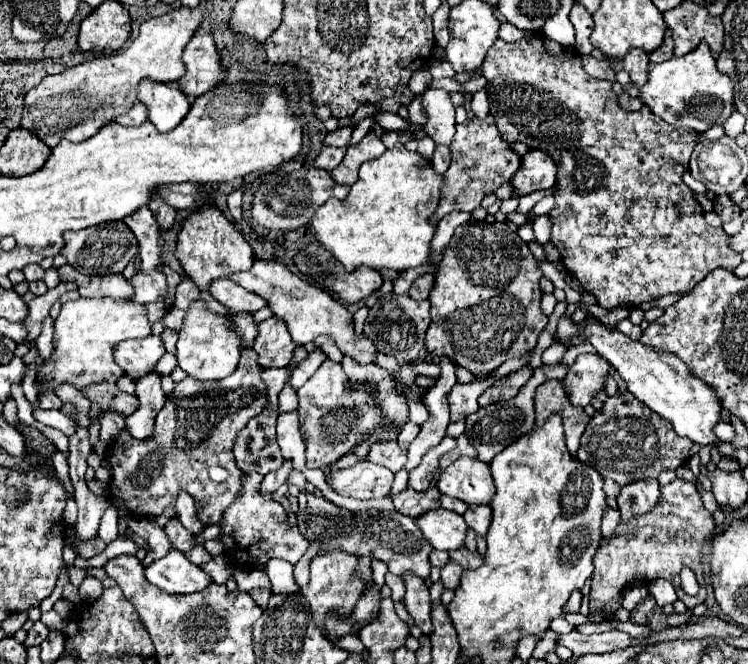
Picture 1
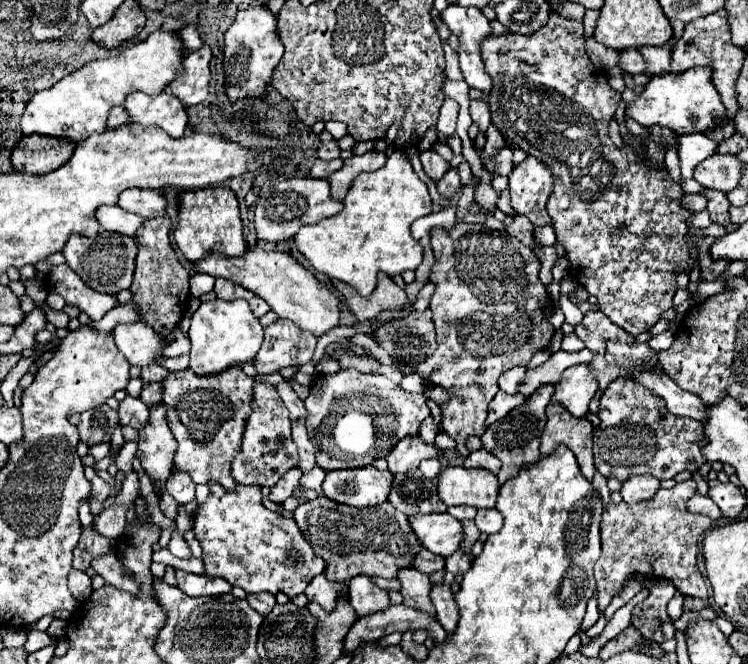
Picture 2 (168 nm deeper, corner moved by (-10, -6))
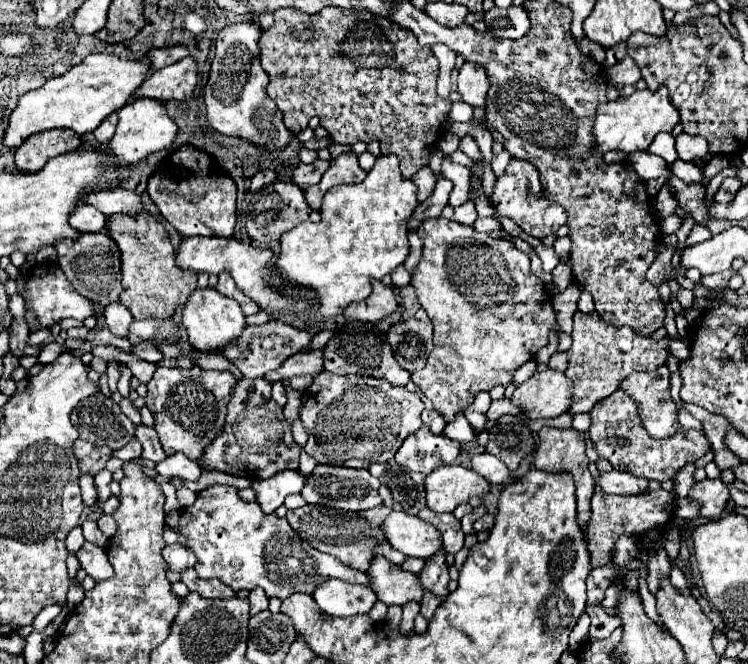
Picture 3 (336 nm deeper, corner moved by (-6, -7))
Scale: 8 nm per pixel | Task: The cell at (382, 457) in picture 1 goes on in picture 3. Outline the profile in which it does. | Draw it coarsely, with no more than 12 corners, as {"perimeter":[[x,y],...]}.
{"perimeter":[[428,426],[404,440],[394,460],[430,474],[454,464],[460,442]]}

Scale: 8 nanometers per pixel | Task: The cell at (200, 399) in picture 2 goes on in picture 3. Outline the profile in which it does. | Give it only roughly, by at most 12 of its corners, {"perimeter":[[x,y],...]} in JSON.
{"perimeter":[[158,366],[146,408],[166,456],[224,428],[232,372]]}

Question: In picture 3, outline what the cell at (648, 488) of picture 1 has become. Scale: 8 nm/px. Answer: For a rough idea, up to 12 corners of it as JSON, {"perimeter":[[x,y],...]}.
{"perimeter":[[600,472],[598,486],[608,494],[640,494],[648,480],[624,472]]}

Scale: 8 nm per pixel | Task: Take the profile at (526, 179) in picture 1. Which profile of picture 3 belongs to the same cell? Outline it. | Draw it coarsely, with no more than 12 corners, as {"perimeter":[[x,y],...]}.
{"perimeter":[[510,160],[490,200],[500,216],[546,238],[566,210],[544,196],[538,170]]}

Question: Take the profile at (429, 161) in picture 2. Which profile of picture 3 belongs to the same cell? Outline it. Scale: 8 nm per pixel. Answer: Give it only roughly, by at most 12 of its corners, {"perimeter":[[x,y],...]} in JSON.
{"perimeter":[[428,166],[412,178],[418,202],[432,194],[436,176]]}

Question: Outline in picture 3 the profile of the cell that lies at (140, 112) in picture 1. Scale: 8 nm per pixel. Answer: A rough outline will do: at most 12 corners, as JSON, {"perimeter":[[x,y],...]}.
{"perimeter":[[110,114],[92,134],[106,146],[114,136],[118,114]]}

